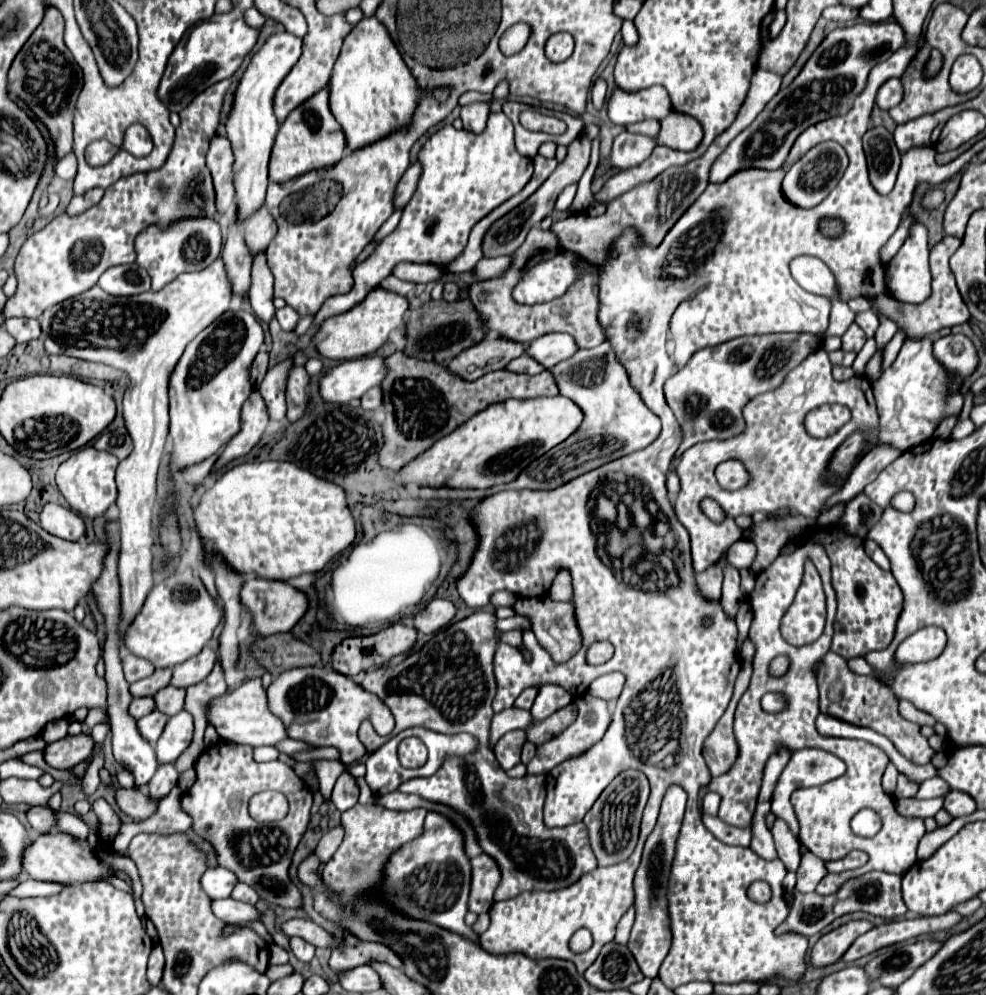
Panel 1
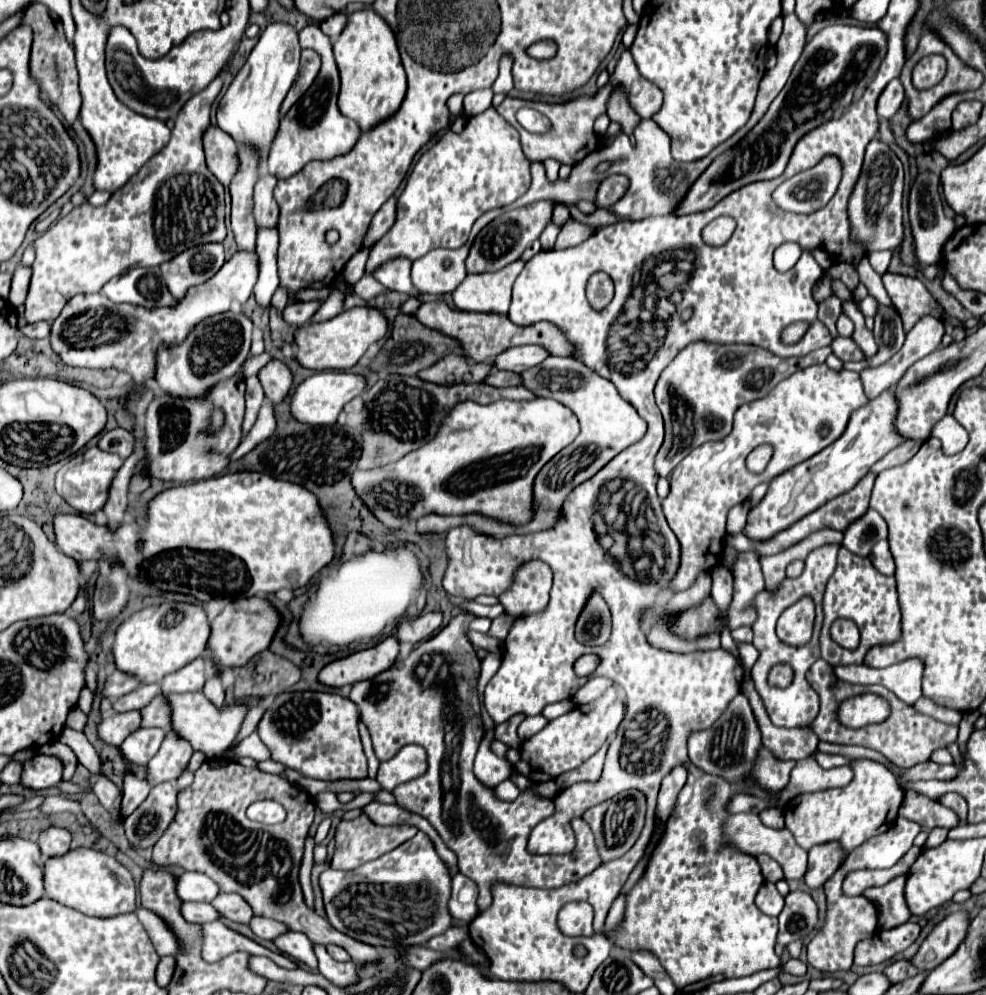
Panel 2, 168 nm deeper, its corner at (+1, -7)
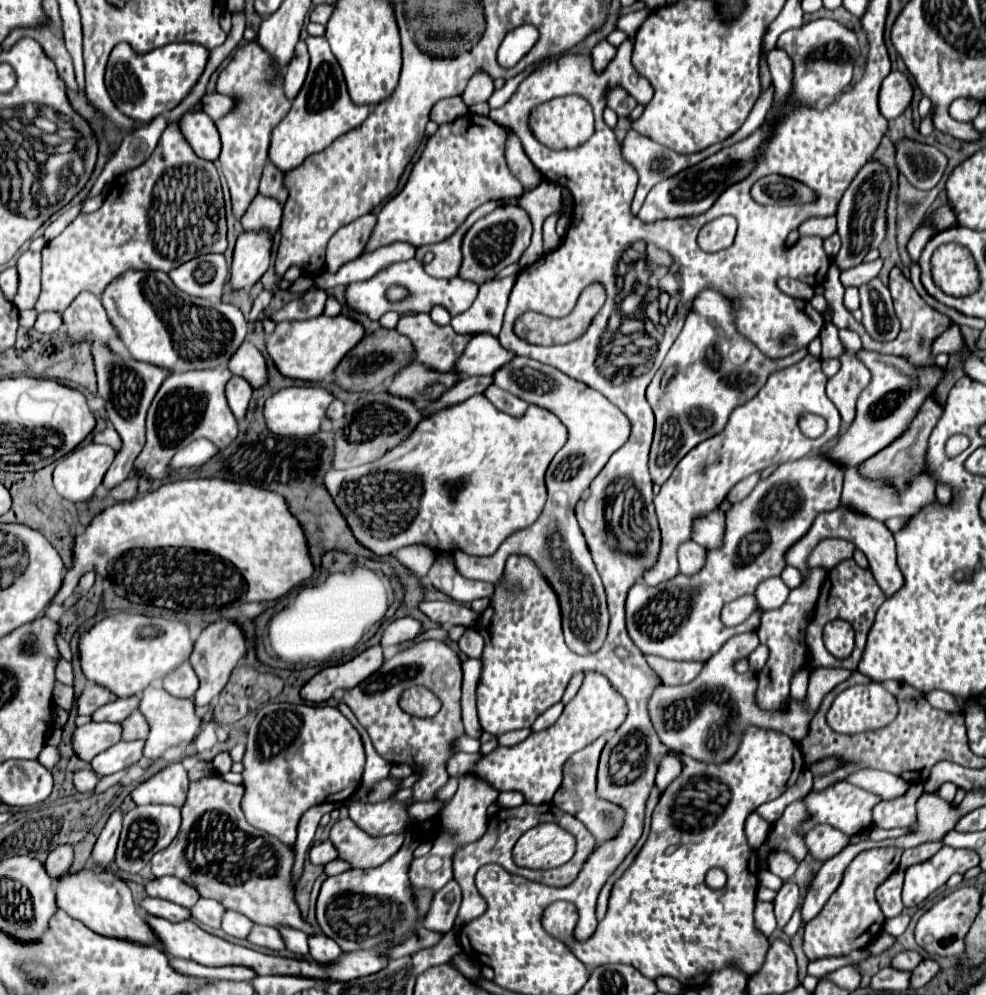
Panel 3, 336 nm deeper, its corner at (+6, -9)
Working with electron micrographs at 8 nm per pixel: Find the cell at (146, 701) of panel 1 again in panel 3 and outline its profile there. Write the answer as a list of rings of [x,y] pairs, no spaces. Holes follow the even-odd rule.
[[[99,722],[99,724],[85,724],[75,728],[73,734],[73,752],[83,762],[91,762],[99,752],[107,750],[109,746],[117,744],[121,740],[121,726],[111,722]]]

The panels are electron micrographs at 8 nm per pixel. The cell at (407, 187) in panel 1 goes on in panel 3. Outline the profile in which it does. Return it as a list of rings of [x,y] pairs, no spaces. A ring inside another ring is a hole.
[[[367,214],[367,216],[359,218],[357,222],[351,222],[345,228],[341,228],[329,240],[327,256],[325,256],[325,264],[327,264],[329,272],[337,272],[337,268],[341,268],[345,262],[357,258],[365,250],[373,224],[375,224],[375,214]]]

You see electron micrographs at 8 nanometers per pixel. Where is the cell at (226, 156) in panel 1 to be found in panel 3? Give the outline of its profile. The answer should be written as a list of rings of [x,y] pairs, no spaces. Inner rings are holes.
[[[187,112],[179,120],[179,130],[193,152],[205,160],[217,160],[221,152],[221,140],[217,128],[205,112]]]

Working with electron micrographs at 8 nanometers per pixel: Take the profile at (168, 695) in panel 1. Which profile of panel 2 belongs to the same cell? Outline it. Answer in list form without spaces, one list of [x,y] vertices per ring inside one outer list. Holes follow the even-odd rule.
[[[158,694],[148,706],[144,706],[142,710],[142,726],[158,726],[162,730],[168,730],[172,724],[172,706],[166,700],[166,696],[162,698],[162,694]]]

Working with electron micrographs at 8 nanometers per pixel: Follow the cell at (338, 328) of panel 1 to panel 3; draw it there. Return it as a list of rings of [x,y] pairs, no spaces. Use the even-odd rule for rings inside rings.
[[[323,314],[313,320],[277,324],[273,334],[267,338],[265,346],[273,364],[285,378],[303,380],[303,382],[321,382],[333,372],[339,360],[343,360],[343,356],[351,348],[355,348],[355,344],[361,342],[363,334],[365,330],[359,322],[341,314],[335,318],[329,318]]]

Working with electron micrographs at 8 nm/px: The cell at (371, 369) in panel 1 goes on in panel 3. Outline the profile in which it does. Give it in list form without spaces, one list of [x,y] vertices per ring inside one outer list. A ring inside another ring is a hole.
[[[293,386],[279,390],[271,398],[267,398],[263,406],[267,430],[277,436],[313,436],[319,430],[321,420],[325,418],[325,410],[331,402],[333,396],[325,388],[317,386]]]

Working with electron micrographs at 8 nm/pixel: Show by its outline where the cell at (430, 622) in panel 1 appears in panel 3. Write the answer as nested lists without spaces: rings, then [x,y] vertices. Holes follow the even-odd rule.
[[[413,618],[393,620],[393,622],[385,628],[385,632],[383,632],[381,646],[397,646],[397,644],[401,644],[401,642],[413,640],[419,630],[421,630],[421,622],[417,622],[417,620],[413,620]]]

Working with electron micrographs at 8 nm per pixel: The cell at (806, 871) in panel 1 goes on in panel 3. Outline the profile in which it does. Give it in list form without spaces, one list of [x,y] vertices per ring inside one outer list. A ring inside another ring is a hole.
[[[817,824],[807,834],[809,836],[805,836],[805,842],[809,846],[809,854],[813,854],[821,862],[835,856],[849,844],[847,836],[843,832],[837,832],[837,828],[829,824]]]

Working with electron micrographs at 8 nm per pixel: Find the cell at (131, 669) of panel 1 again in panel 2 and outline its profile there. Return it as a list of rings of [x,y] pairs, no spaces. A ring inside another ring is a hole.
[[[114,670],[112,674],[108,674],[106,678],[106,686],[104,686],[104,696],[108,696],[110,700],[116,700],[124,694],[130,694],[132,690],[136,690],[140,686],[138,678],[132,674],[126,674],[122,670]]]

